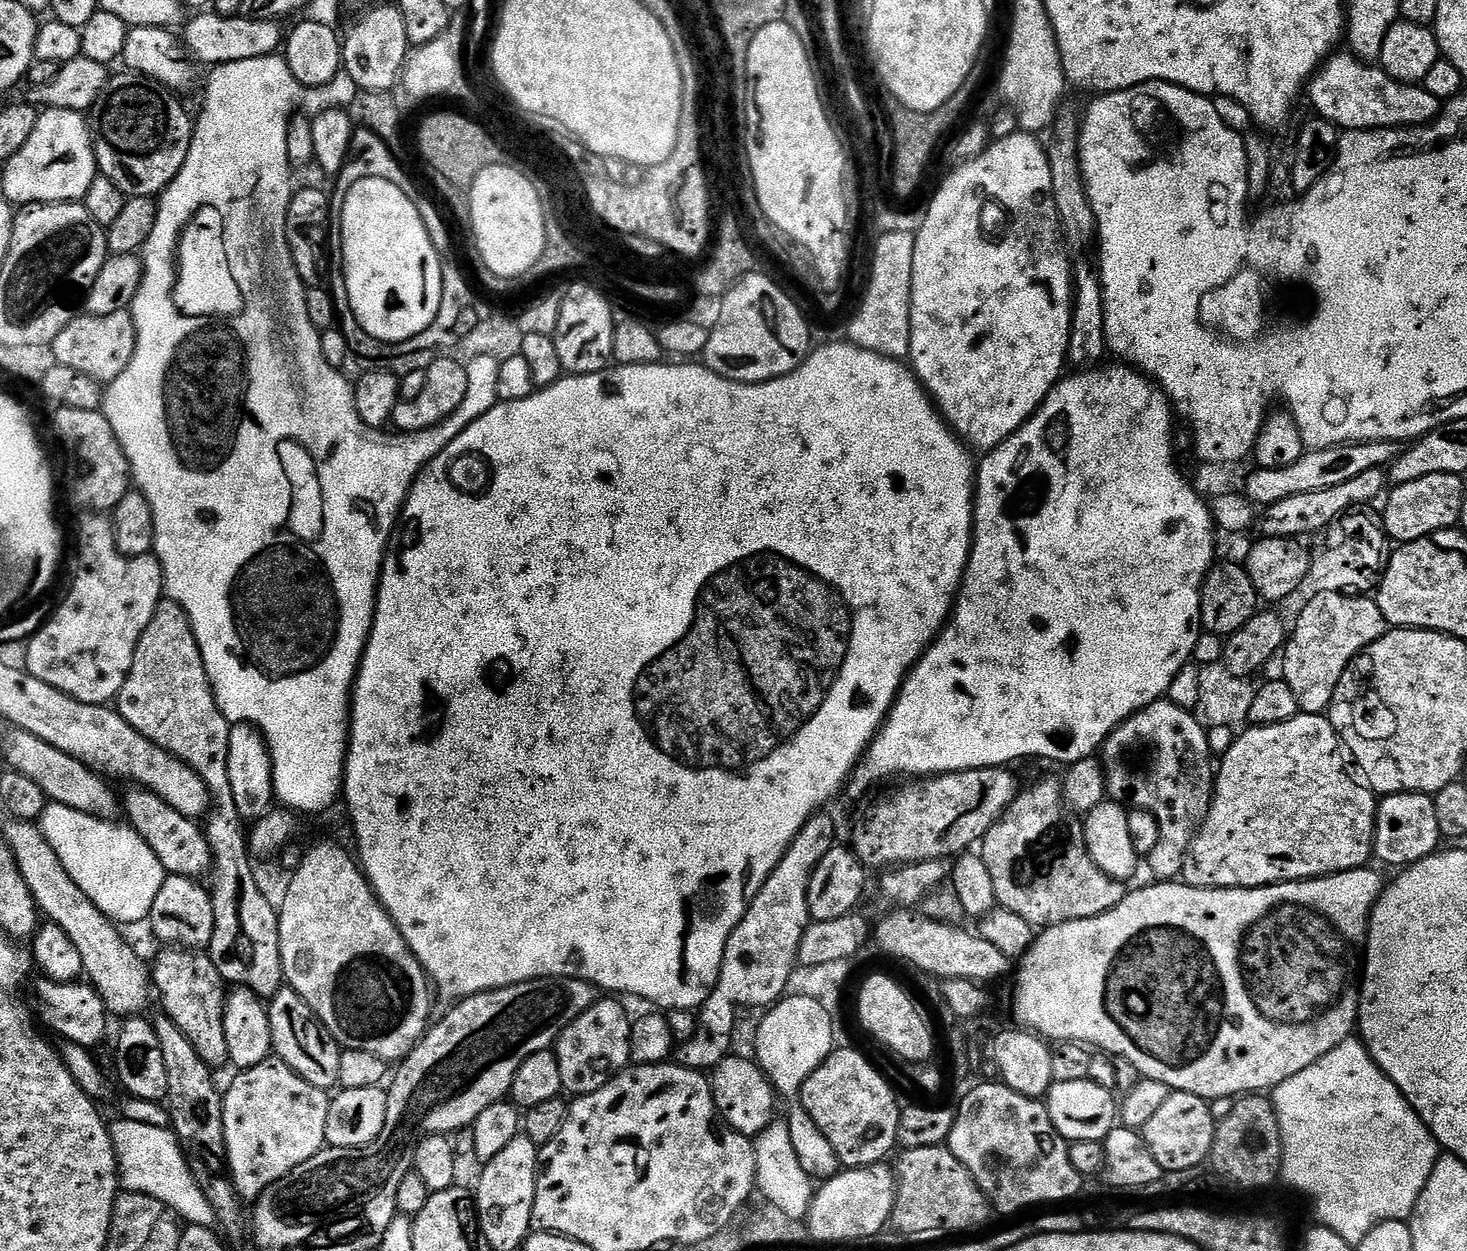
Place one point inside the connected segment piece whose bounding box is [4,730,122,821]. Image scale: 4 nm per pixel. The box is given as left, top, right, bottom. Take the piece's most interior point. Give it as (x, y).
(65, 780)

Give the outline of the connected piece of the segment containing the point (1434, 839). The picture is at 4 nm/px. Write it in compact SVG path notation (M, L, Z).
M1395 792L1392 796L1385 796L1376 805L1376 833L1374 834L1374 842L1372 843L1372 851L1375 859L1381 860L1384 864L1393 864L1393 869L1400 870L1409 864L1418 862L1422 858L1432 855L1433 852L1437 851L1441 847L1442 837L1440 834L1440 827L1438 826L1438 810L1436 809L1435 799L1429 793L1426 792Z

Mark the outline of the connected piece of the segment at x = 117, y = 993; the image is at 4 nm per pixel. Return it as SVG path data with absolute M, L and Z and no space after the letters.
M6 819L2 838L8 843L8 848L16 855L16 865L32 896L36 907L45 917L48 916L53 925L60 928L73 940L74 946L82 956L84 971L101 998L113 1013L140 1014L148 1004L148 999L154 996L154 980L150 968L140 961L140 956L124 941L119 927L109 920L82 890L78 890L78 882L66 874L66 868L59 861L58 854L50 846L40 826L33 821Z

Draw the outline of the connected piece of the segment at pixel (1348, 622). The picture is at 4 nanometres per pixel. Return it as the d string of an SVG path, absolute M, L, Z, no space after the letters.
M1342 592L1318 594L1297 616L1294 625L1296 629L1291 629L1282 649L1282 679L1294 690L1300 712L1309 716L1319 716L1331 709L1336 687L1348 663L1390 628L1375 599Z

